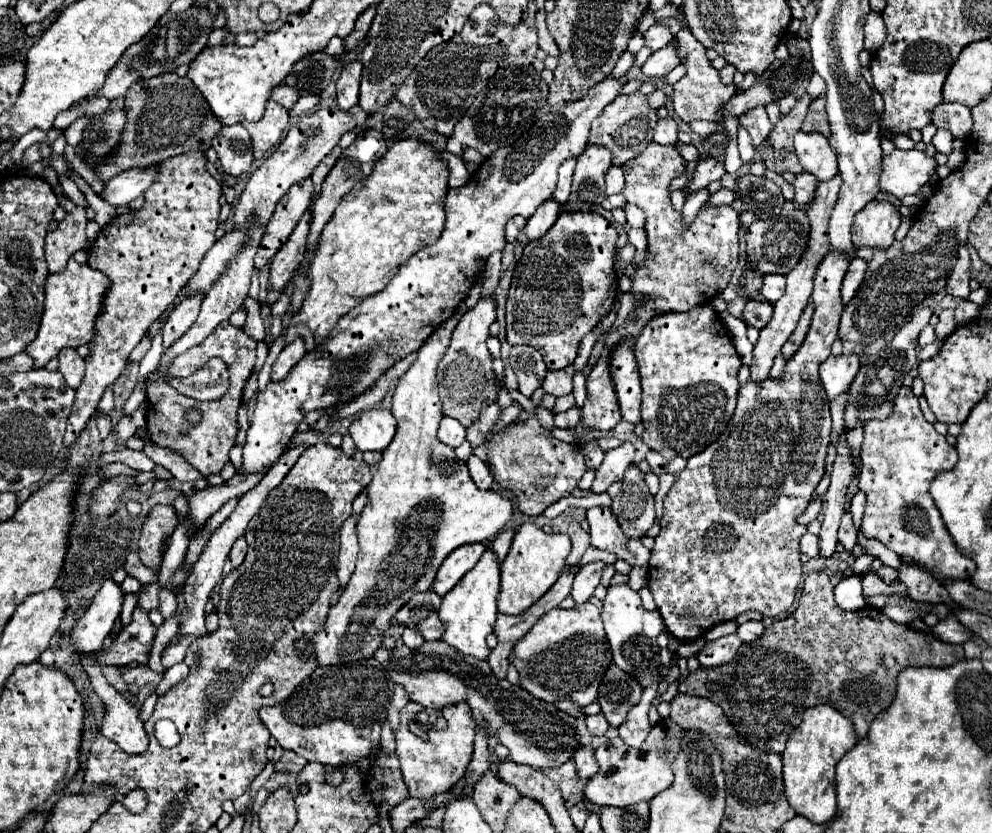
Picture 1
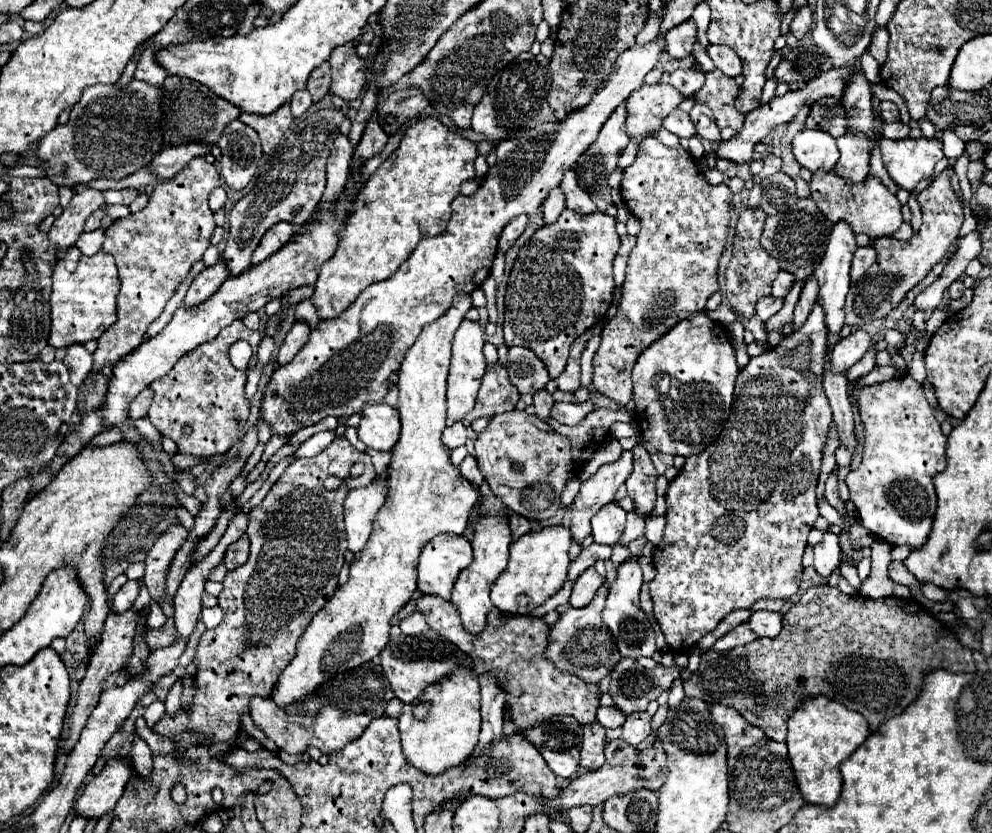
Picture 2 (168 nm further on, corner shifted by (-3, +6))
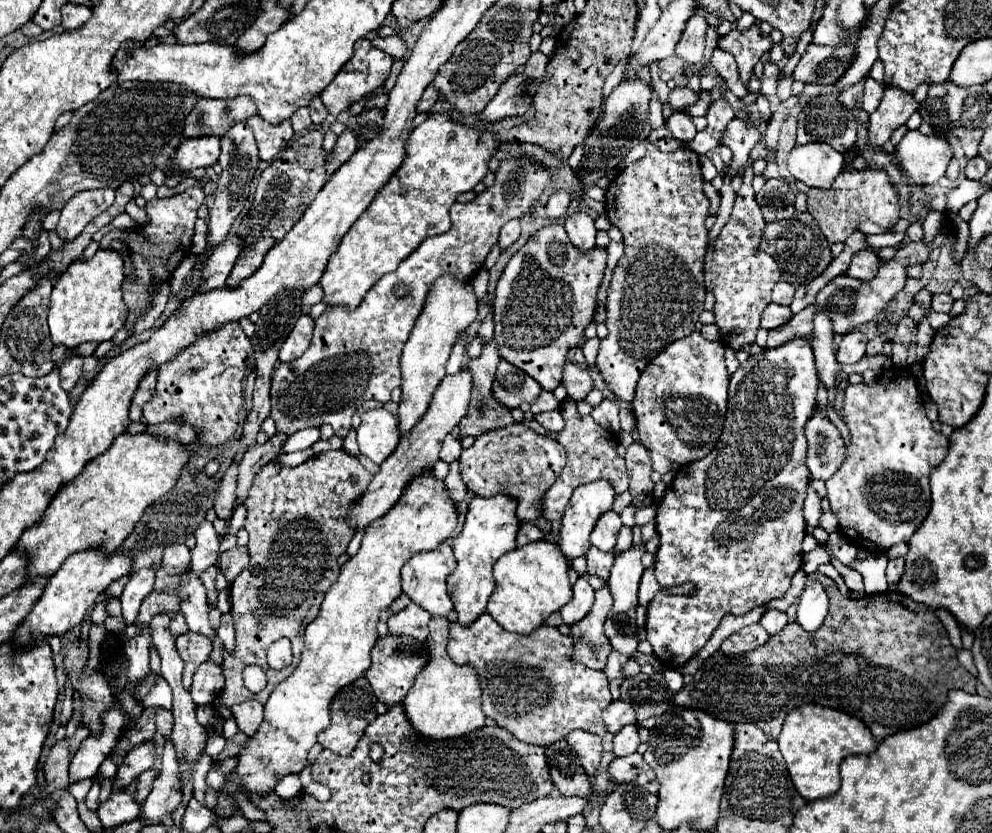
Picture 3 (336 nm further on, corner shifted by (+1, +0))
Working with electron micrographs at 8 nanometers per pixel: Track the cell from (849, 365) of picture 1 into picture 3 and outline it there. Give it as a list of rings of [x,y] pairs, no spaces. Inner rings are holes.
[[[849,332],[843,336],[839,350],[837,350],[837,362],[839,364],[855,364],[865,356],[865,344],[867,336],[863,332]]]

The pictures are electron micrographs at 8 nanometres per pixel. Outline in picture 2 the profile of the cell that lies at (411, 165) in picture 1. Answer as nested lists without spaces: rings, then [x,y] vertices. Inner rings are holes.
[[[421,116],[403,136],[399,148],[379,166],[375,174],[367,180],[363,190],[357,194],[355,212],[349,216],[349,224],[343,230],[337,252],[321,268],[315,282],[315,292],[311,302],[317,306],[323,320],[337,318],[345,308],[349,308],[355,298],[373,282],[381,282],[397,272],[397,268],[409,258],[411,250],[425,236],[437,236],[445,230],[451,218],[451,202],[459,196],[463,182],[475,178],[473,162],[477,158],[477,144],[467,140],[463,134],[449,130],[439,118]]]

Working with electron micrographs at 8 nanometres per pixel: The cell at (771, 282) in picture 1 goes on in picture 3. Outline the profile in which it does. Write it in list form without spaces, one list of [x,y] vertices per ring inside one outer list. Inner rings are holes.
[[[779,280],[779,282],[775,284],[775,288],[773,288],[771,300],[773,300],[775,304],[785,304],[785,306],[789,306],[789,304],[793,302],[795,290],[795,286],[789,284],[789,282]]]

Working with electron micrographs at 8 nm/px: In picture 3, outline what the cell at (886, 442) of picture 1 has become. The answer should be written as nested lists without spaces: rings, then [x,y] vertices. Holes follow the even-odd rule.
[[[891,366],[869,386],[851,384],[843,398],[843,422],[851,430],[851,444],[843,466],[827,480],[827,498],[839,516],[841,532],[869,552],[909,542],[931,508],[929,474],[949,448],[949,440],[935,432],[925,416],[915,376]]]

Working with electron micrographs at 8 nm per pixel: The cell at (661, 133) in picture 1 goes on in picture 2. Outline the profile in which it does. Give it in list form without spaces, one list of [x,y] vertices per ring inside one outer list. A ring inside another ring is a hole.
[[[681,108],[673,110],[673,112],[663,120],[663,126],[665,126],[671,134],[675,134],[675,136],[679,136],[679,138],[693,138],[693,136],[697,134],[695,124],[691,122],[689,114],[683,112]]]

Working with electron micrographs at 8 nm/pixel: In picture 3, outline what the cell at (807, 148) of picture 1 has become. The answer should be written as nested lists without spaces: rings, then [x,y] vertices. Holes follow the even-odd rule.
[[[829,144],[795,146],[789,154],[789,172],[811,188],[831,188],[843,170],[843,156]]]

